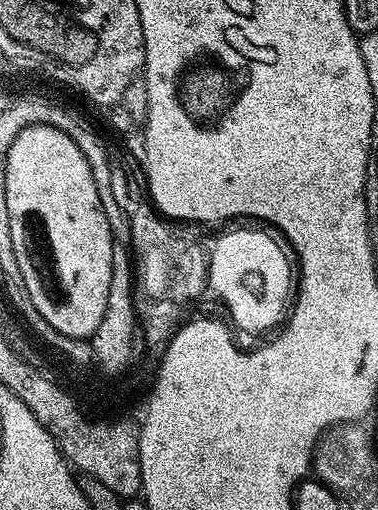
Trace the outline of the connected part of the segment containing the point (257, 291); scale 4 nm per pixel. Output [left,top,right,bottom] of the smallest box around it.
[208,217,301,329]

